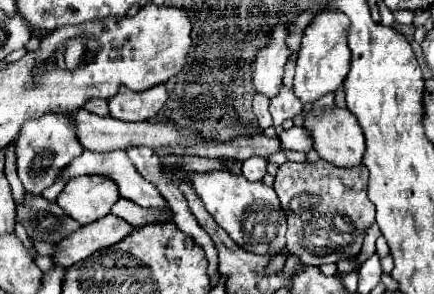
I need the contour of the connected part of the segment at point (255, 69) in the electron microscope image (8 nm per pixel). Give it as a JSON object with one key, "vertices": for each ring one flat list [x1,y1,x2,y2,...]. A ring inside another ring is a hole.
{"vertices":[[279,24,269,32,269,42,257,50,255,62,251,64,253,88,267,96,275,98,281,90,281,80,285,74,285,64,289,62,291,48,287,46,289,24]]}

